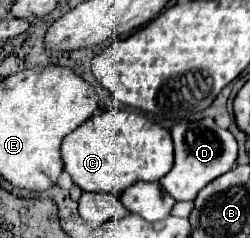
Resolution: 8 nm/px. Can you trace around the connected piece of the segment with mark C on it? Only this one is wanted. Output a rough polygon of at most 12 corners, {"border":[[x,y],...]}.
{"border":[[107,110],[67,134],[83,192],[121,194],[173,168],[169,130]]}

